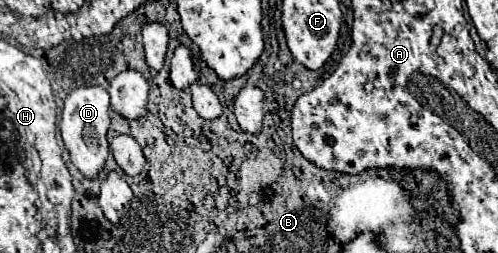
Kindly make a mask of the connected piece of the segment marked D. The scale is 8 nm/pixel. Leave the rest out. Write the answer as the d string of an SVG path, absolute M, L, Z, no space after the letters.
M99 85L73 89L65 99L59 129L61 129L63 143L69 149L71 163L79 169L79 173L83 173L83 177L95 179L101 173L101 169L105 167L105 161L109 155L109 143L107 143L109 93Z

